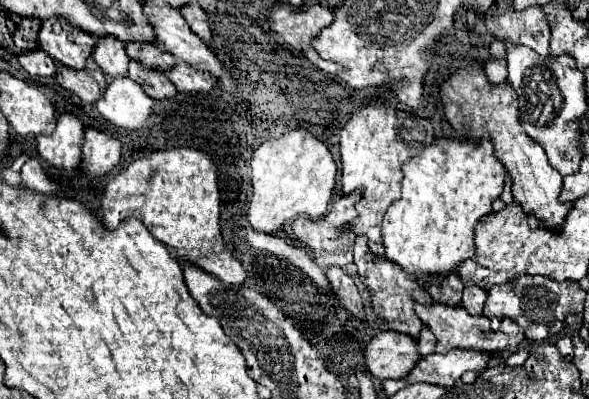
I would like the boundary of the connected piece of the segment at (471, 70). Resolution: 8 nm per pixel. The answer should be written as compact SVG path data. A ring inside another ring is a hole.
M470 61L440 85L440 101L444 105L448 123L456 131L464 133L466 137L470 135L492 139L494 153L504 163L512 179L512 195L526 209L526 213L534 213L536 217L540 217L544 227L560 229L572 203L562 203L558 199L562 191L562 175L550 167L540 141L532 139L524 131L514 87L508 81L490 83L484 71L484 63Z

